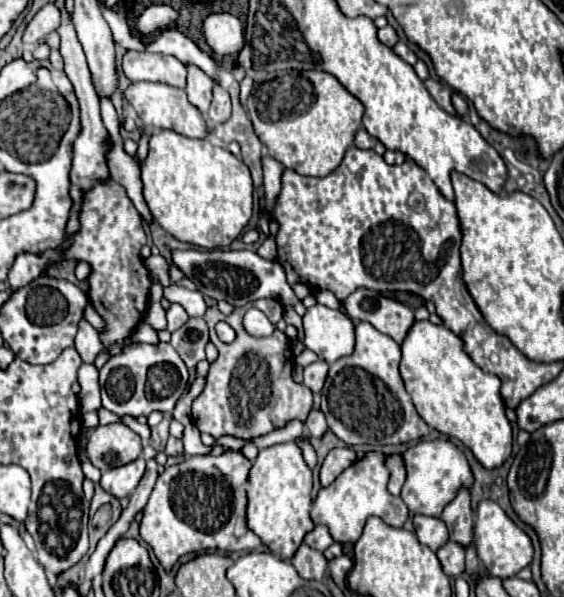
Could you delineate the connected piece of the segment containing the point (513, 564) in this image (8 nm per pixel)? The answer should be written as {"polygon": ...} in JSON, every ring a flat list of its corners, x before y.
{"polygon":[[482,499,478,503,476,521,474,521,474,545,476,545,478,557,484,563,484,567,488,569,488,573,494,577,500,577,500,579,514,577,520,569,530,565,532,553,534,553,530,537,512,523,512,519,500,509,498,503,494,503,490,499]]}

